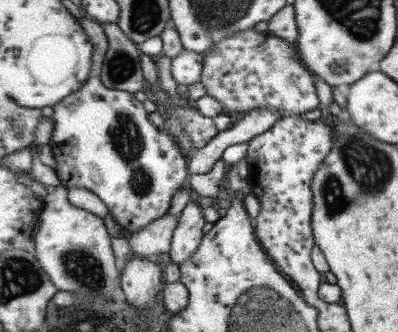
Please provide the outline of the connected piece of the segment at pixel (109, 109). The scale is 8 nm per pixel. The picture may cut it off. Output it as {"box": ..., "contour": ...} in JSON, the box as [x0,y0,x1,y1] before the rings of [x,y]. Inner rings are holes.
{"box":[53,16,188,237],"contour":[[[85,16],[80,19],[84,30],[95,44],[92,55],[92,70],[87,83],[53,109],[55,132],[53,153],[57,162],[57,172],[61,184],[66,188],[82,187],[95,192],[107,205],[110,214],[116,217],[118,224],[124,228],[127,237],[142,228],[150,226],[154,220],[162,218],[170,211],[172,198],[184,186],[188,178],[188,162],[178,148],[176,140],[168,134],[168,130],[160,130],[148,116],[148,110],[140,100],[136,100],[131,92],[108,88],[101,80],[104,57],[110,47],[103,24]]]}

